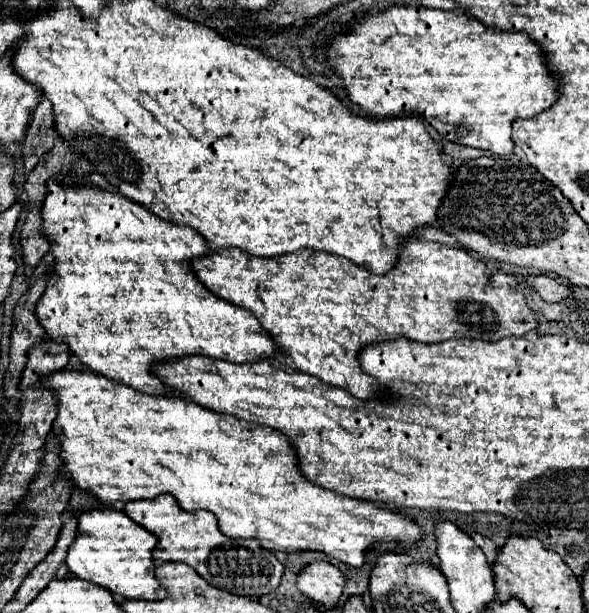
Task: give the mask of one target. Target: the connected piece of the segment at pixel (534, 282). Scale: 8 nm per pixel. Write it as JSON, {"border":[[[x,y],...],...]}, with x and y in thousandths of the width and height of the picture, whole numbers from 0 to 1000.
{"border":[[[898,450],[895,457],[898,457],[902,470],[929,493],[956,493],[969,483],[966,467],[959,467],[949,457],[939,457],[932,450]]]}

